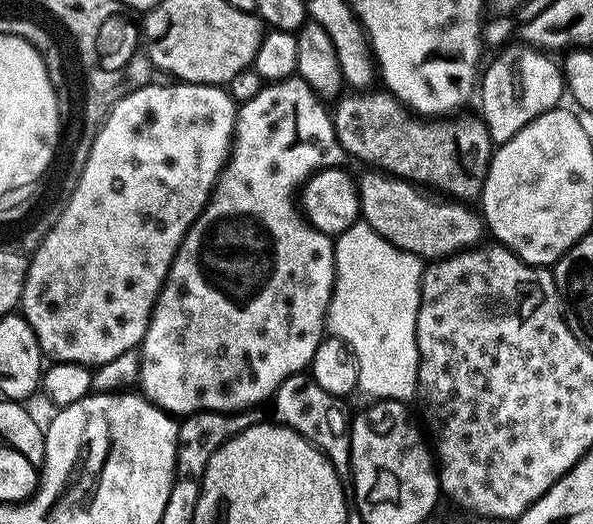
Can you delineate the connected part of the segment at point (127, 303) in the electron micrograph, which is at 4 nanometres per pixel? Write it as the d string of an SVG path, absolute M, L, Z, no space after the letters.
M168 82L170 83L150 83L147 87L135 86L134 91L128 92L125 103L115 104L110 108L105 122L96 133L91 152L88 153L87 163L78 176L73 202L67 203L67 207L58 213L54 220L54 228L46 234L44 241L29 256L20 300L20 314L36 333L43 356L51 360L59 363L83 363L84 366L94 369L99 363L112 361L112 357L120 357L120 353L128 353L141 344L150 324L150 314L154 312L158 295L166 284L178 247L184 241L190 226L198 220L198 215L209 202L213 189L218 184L219 176L231 156L236 104L230 98L229 90L208 84Z

